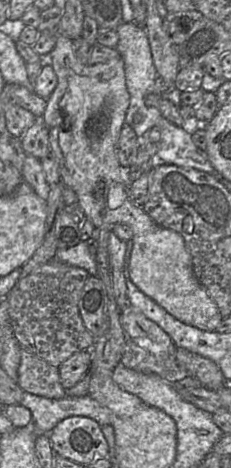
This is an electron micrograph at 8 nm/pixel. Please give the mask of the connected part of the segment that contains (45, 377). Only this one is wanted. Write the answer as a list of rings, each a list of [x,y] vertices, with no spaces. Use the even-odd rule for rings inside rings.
[[[24,348],[21,349],[17,384],[25,392],[49,399],[62,399],[67,395],[58,368]]]

